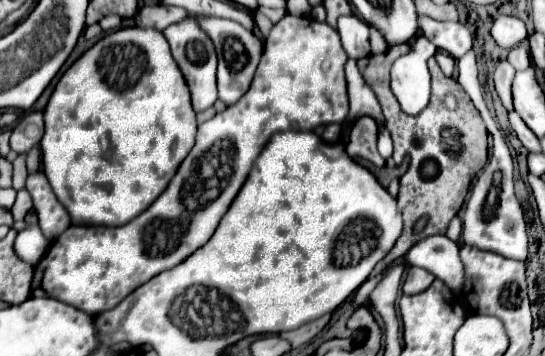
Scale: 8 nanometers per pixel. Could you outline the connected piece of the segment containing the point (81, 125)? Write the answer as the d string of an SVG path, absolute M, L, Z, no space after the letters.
M124 28L124 30L112 32L112 34L104 36L98 44L94 44L88 52L84 52L84 56L78 58L68 68L68 72L60 78L60 82L56 84L56 90L52 92L50 102L44 110L44 122L46 122L46 132L42 138L42 168L44 168L44 174L52 186L58 202L70 214L72 224L120 226L120 224L126 224L128 220L136 218L140 212L144 212L144 208L148 208L166 190L168 182L172 180L172 176L176 174L178 166L188 156L188 152L192 150L194 140L196 140L196 112L190 104L190 92L186 86L186 80L184 80L178 64L174 62L174 58L170 58L170 48L168 48L164 34L156 32L156 30L144 30L144 28Z

